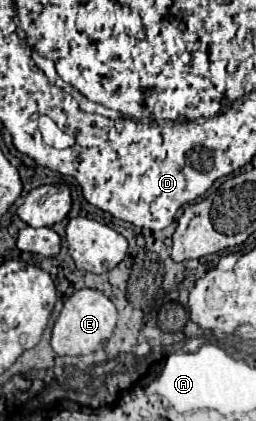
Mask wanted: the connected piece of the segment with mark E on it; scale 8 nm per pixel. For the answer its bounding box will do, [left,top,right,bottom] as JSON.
[52,288,118,356]

